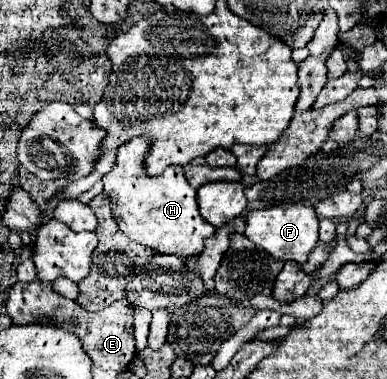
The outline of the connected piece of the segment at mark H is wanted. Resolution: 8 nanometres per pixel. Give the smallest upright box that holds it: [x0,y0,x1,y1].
[102,138,216,262]

